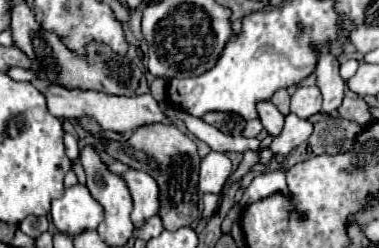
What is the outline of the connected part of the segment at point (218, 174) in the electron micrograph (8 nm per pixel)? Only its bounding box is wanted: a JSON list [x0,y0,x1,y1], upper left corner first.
[198,152,232,194]

